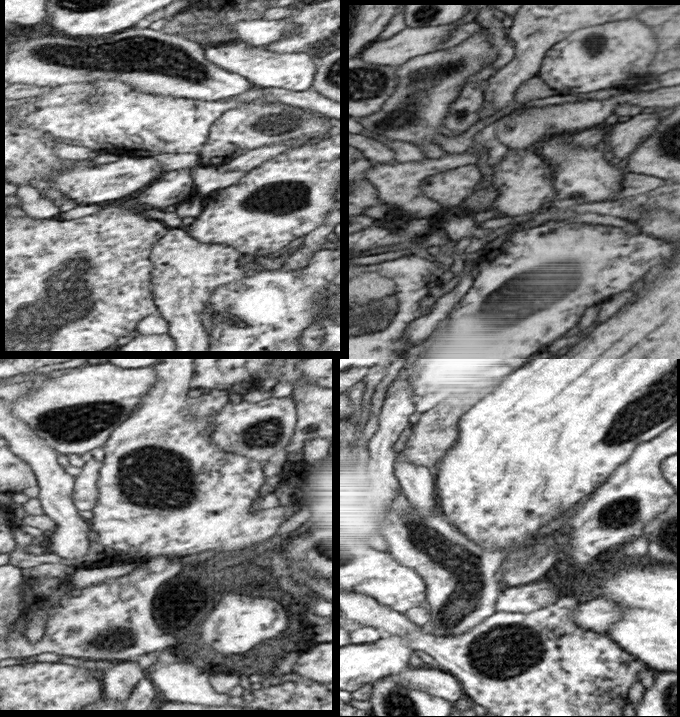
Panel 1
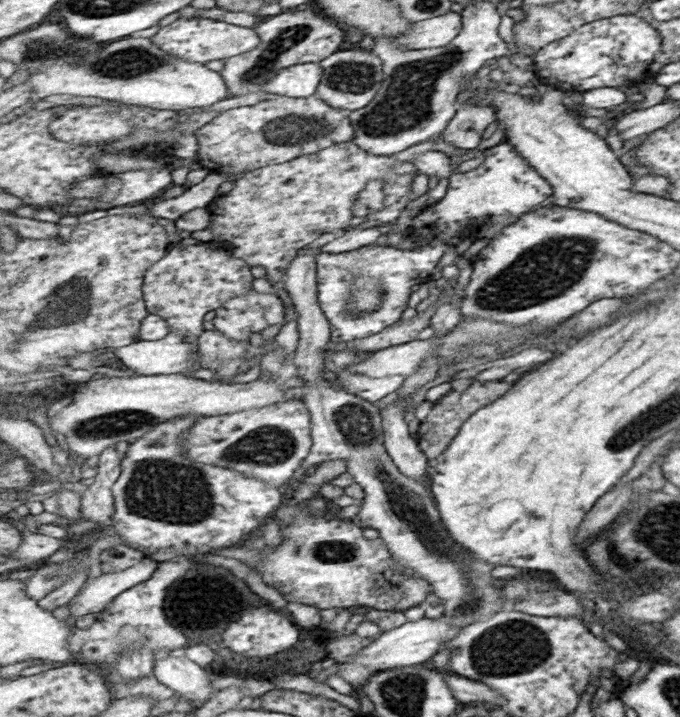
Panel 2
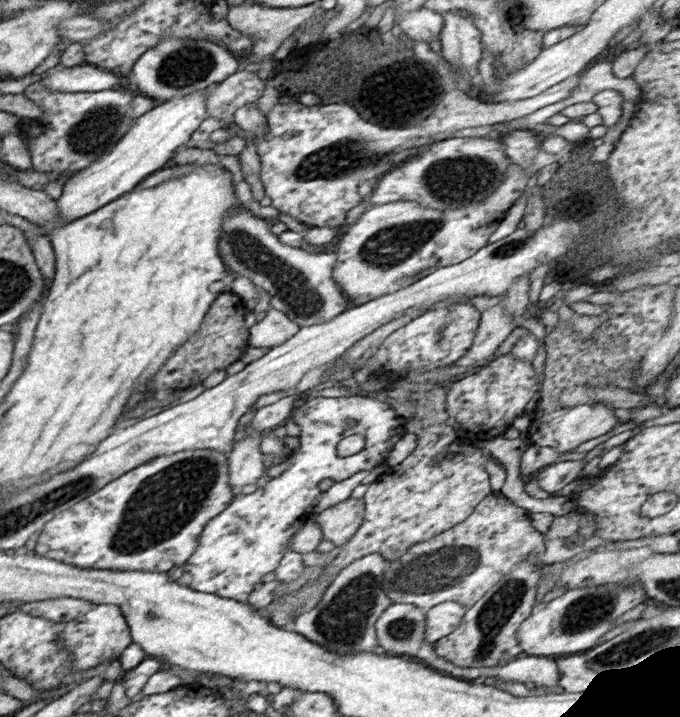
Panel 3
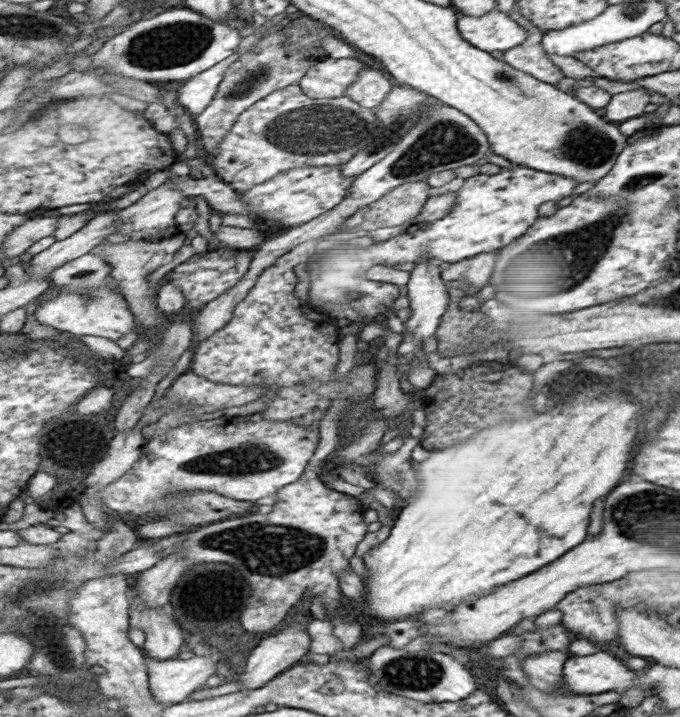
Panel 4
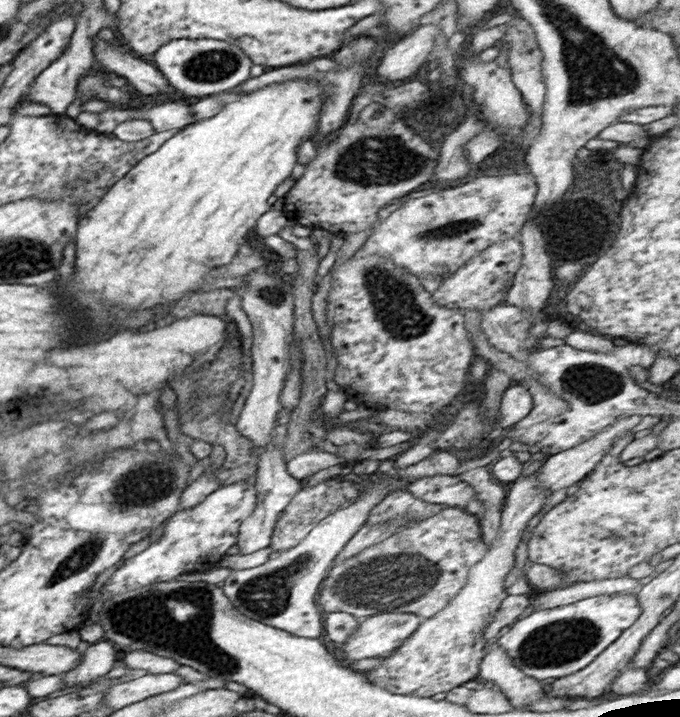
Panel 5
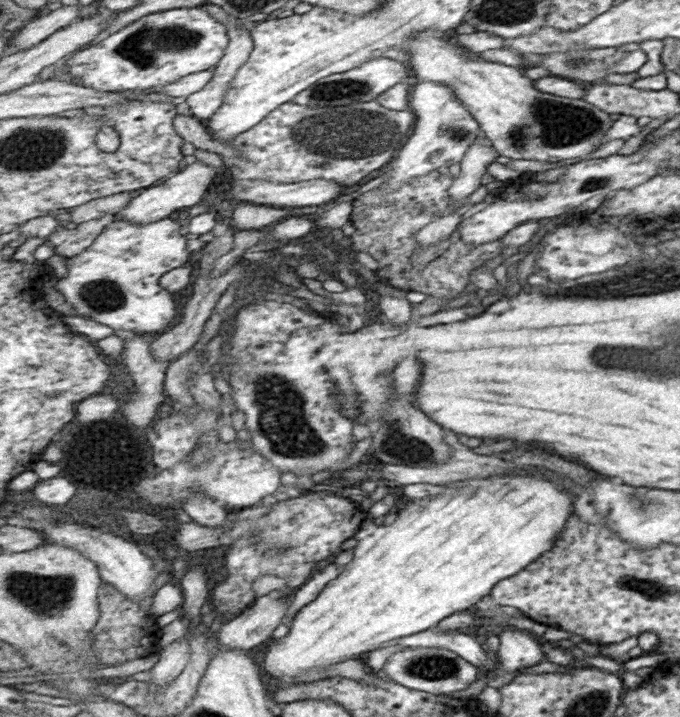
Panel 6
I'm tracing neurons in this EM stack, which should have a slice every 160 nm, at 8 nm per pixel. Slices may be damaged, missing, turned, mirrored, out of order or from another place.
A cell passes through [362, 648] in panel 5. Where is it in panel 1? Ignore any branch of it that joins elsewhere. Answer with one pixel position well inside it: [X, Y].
[295, 72]

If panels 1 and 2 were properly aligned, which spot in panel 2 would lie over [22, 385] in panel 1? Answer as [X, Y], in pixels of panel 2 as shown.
[31, 393]

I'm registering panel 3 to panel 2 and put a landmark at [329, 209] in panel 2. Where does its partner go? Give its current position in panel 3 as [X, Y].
[392, 499]

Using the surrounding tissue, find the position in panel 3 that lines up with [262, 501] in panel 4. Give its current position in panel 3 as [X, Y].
[376, 200]

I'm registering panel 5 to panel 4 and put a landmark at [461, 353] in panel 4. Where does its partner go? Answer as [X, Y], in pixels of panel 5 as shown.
[221, 383]

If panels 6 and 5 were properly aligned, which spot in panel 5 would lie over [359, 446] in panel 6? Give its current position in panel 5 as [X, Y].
[307, 275]

